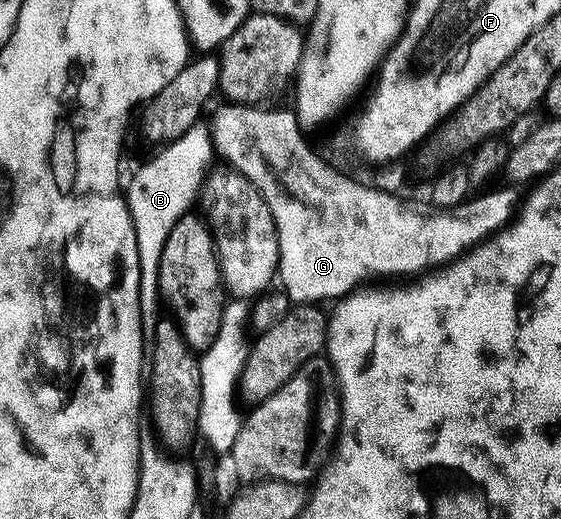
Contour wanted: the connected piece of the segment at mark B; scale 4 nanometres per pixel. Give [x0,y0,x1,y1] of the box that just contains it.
[125,124,215,333]

